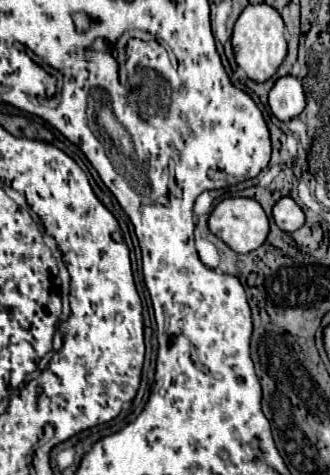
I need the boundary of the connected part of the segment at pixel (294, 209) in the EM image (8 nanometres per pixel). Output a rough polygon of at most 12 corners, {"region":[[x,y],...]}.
{"region":[[283,196],[273,218],[285,232],[293,232],[305,224],[301,206]]}

